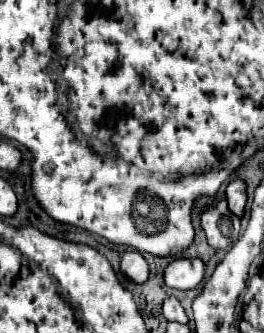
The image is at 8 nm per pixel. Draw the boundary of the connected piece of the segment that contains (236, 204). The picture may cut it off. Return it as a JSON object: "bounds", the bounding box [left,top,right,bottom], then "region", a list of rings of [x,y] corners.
{"bounds":[227,179,247,215],"region":[[[233,179],[233,181],[227,185],[227,203],[229,203],[229,209],[231,209],[235,215],[243,215],[245,201],[247,201],[245,181],[243,181],[243,179]]]}

